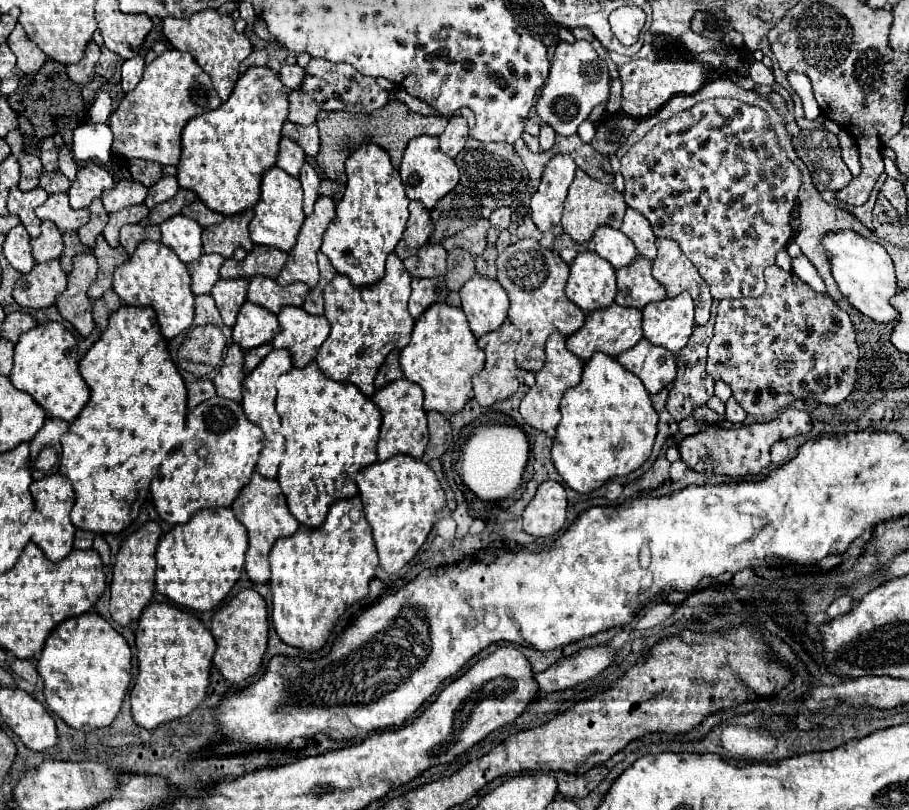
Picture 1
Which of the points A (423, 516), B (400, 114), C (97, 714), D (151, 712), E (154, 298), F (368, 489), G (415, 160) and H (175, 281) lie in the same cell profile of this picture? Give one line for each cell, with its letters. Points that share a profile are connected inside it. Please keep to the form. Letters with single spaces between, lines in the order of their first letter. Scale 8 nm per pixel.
A F
B
C
D
E H
G

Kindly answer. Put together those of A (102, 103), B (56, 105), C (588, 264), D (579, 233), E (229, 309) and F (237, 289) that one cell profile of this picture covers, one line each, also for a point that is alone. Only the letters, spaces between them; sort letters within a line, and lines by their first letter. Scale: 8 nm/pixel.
A
B
C
D
E F

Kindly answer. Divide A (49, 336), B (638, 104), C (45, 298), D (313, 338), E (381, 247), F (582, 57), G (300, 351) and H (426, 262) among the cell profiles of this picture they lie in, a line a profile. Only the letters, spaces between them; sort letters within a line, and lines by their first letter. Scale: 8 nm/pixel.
A
B
C
D G
E
F
H

